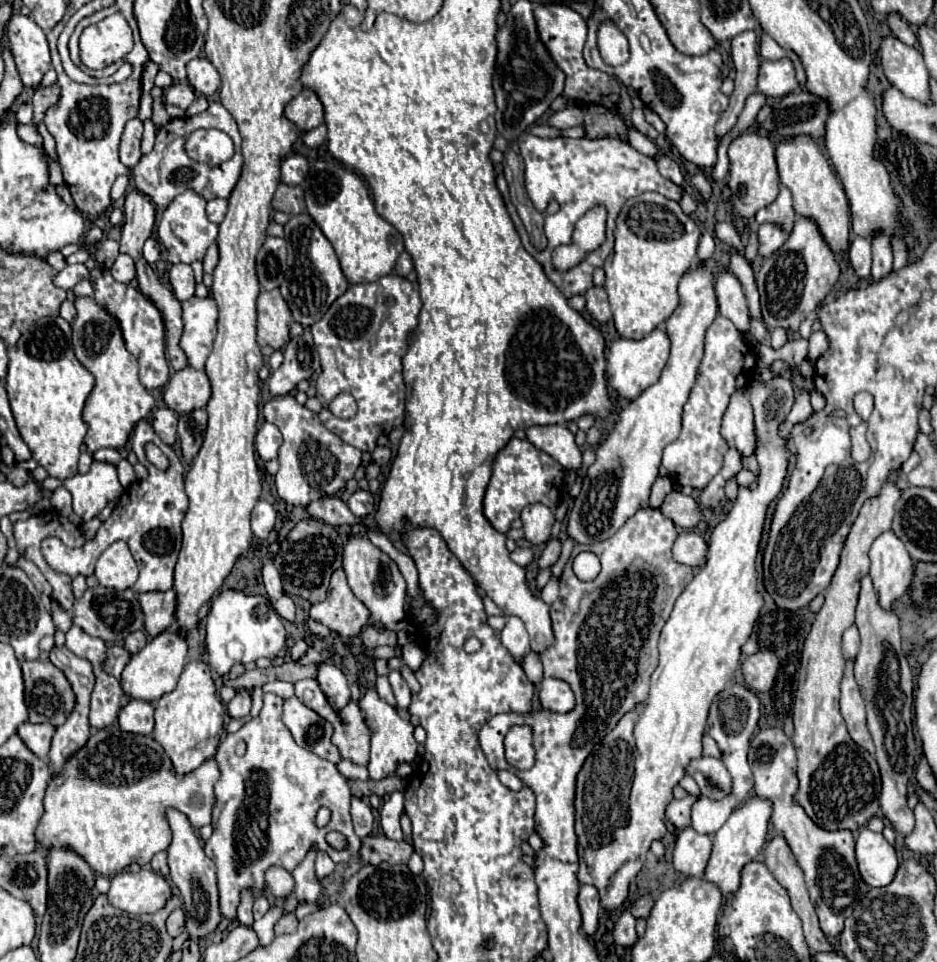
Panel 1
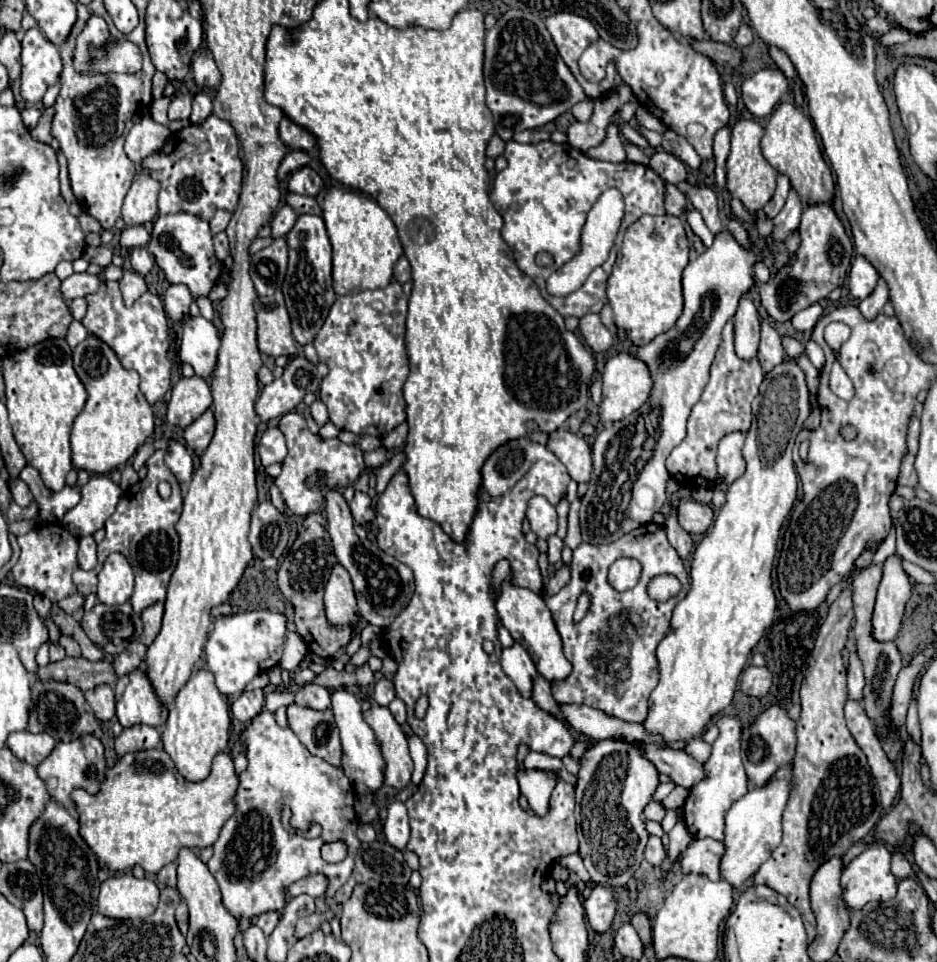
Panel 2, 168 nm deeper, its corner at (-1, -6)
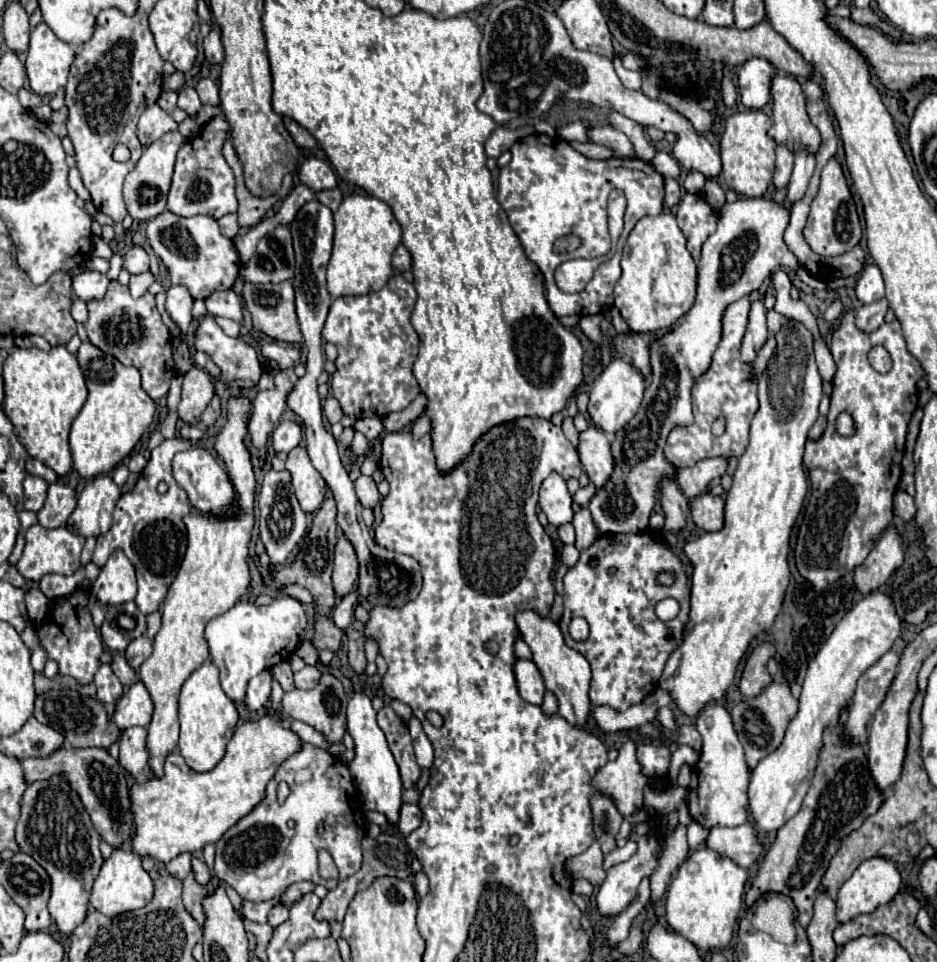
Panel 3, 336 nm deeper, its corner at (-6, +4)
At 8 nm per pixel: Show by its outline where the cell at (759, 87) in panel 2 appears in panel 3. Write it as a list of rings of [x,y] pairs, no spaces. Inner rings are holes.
[[[763,58],[747,60],[739,70],[739,96],[743,106],[761,110],[771,96],[773,66]]]

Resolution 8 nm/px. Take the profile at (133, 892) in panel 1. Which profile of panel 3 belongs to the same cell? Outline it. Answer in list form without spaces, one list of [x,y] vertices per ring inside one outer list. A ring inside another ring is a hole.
[[[113,850],[111,856],[103,860],[101,870],[89,892],[89,904],[105,916],[117,916],[123,912],[143,908],[145,904],[151,902],[151,898],[153,898],[153,882],[141,866],[141,856],[125,850]]]

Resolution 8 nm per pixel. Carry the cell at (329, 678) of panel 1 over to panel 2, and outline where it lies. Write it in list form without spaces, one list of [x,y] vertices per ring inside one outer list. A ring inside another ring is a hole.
[[[334,690],[332,692],[332,712],[336,718],[336,726],[340,730],[340,740],[342,740],[342,770],[344,774],[352,780],[352,786],[356,792],[366,794],[366,792],[374,792],[382,786],[382,768],[384,768],[384,760],[380,754],[380,748],[374,740],[374,732],[372,728],[364,722],[362,718],[362,709],[359,699],[344,692],[344,690]]]

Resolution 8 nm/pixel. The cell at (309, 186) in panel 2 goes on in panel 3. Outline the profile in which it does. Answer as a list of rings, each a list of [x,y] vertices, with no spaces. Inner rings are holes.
[[[309,158],[307,162],[301,164],[299,180],[315,192],[331,190],[337,186],[337,176],[335,176],[333,168],[329,166],[329,162],[319,160],[319,158]]]

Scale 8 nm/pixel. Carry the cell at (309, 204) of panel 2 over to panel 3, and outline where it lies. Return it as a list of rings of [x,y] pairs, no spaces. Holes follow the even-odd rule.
[[[335,188],[335,190],[321,190],[321,192],[317,192],[317,200],[319,200],[321,204],[329,206],[329,208],[335,212],[335,210],[339,208],[341,200],[343,200],[343,194],[341,194],[339,188]]]

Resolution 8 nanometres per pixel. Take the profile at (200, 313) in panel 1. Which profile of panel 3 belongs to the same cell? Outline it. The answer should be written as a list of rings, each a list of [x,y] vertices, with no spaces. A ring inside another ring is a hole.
[[[207,314],[201,322],[199,322],[199,328],[197,328],[197,336],[195,336],[195,348],[197,350],[203,350],[207,352],[215,364],[221,368],[221,374],[227,374],[231,378],[223,378],[231,388],[237,388],[237,390],[251,390],[257,386],[261,374],[265,372],[265,368],[261,368],[261,360],[259,360],[259,352],[247,344],[247,342],[239,342],[237,338],[229,338],[219,326],[217,322],[213,320],[211,314]],[[231,382],[237,382],[237,384],[231,384]]]

